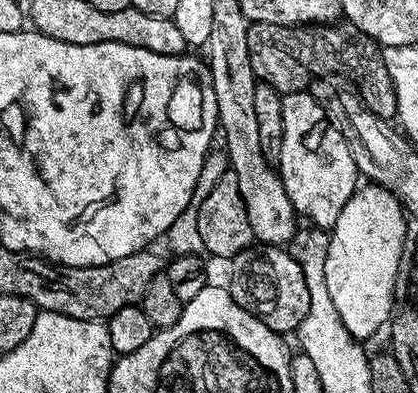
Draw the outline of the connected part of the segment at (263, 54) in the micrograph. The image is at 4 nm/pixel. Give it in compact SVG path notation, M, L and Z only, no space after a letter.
M348 21L296 25L251 22L247 39L248 56L256 79L271 83L277 91L305 91L315 77L344 75L353 83L367 110L387 121L397 116L398 102L386 62L382 59L383 48L356 29L356 25Z

